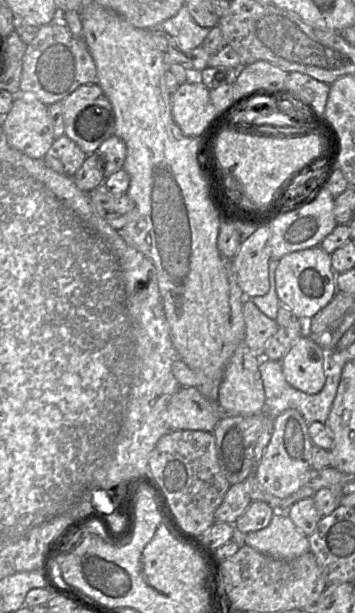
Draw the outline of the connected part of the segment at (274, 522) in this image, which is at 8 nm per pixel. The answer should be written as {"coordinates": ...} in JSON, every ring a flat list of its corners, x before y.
{"coordinates":[[275,512,266,528,239,537,241,544,283,561,310,551,308,537,295,526,288,512]]}

